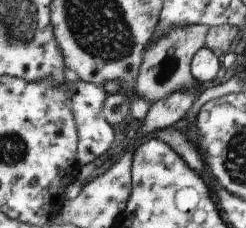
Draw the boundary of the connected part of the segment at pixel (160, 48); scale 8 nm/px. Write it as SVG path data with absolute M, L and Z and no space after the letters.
M203 24L187 25L169 29L163 37L149 41L144 49L139 66L139 75L133 85L133 93L143 97L143 101L152 104L175 91L195 91L197 83L191 77L189 64L195 52L204 46L204 39L209 28Z

